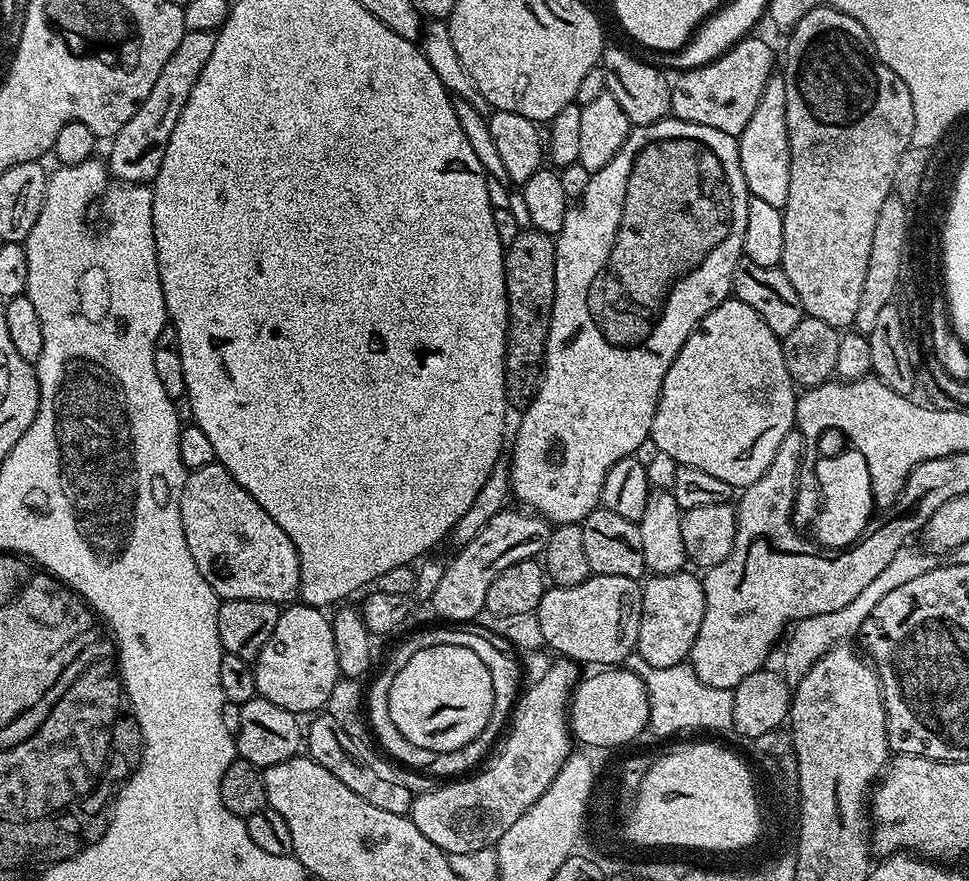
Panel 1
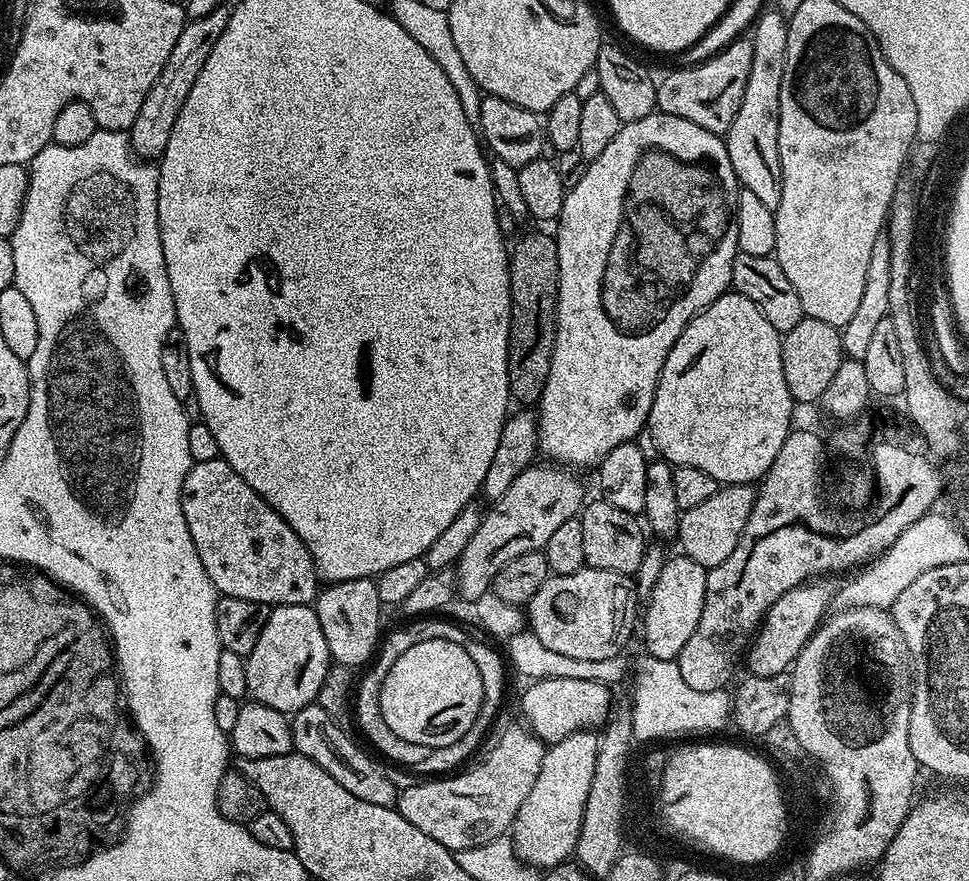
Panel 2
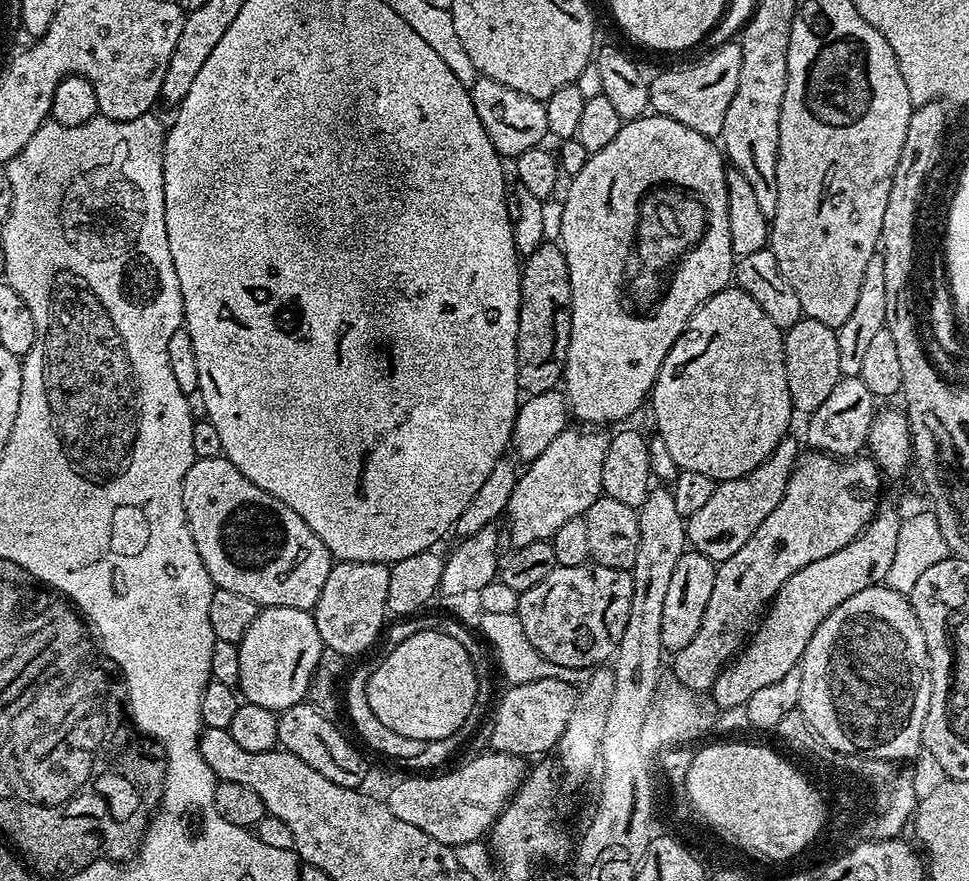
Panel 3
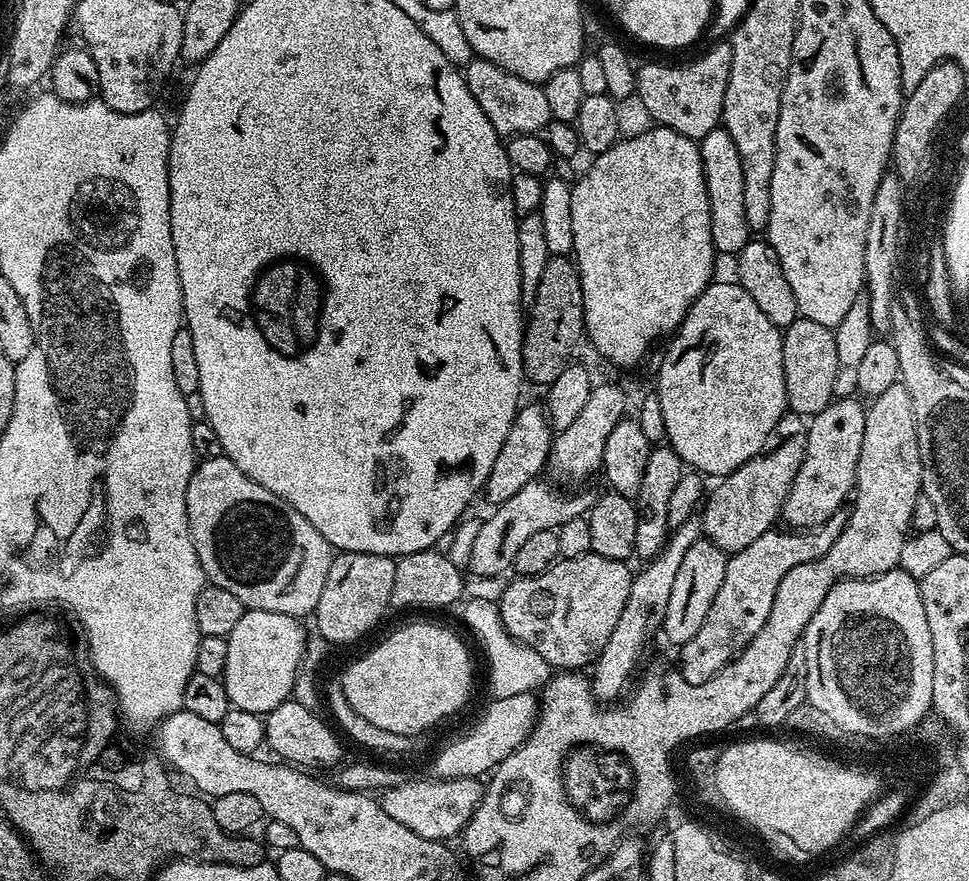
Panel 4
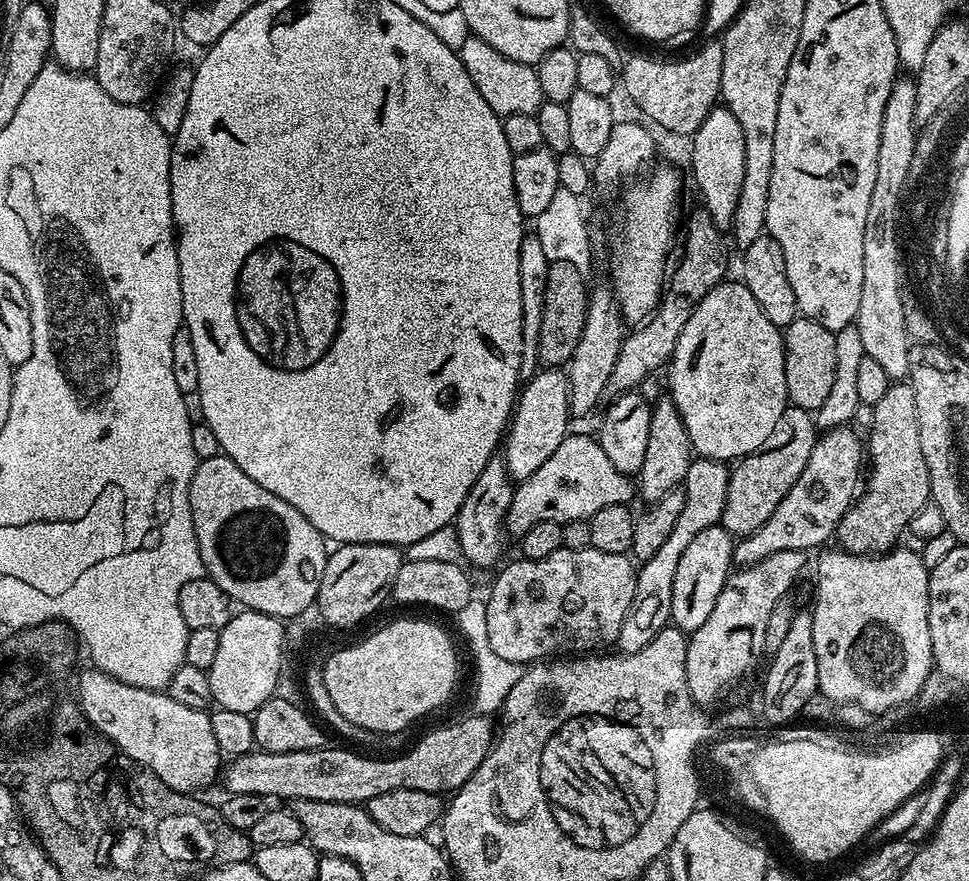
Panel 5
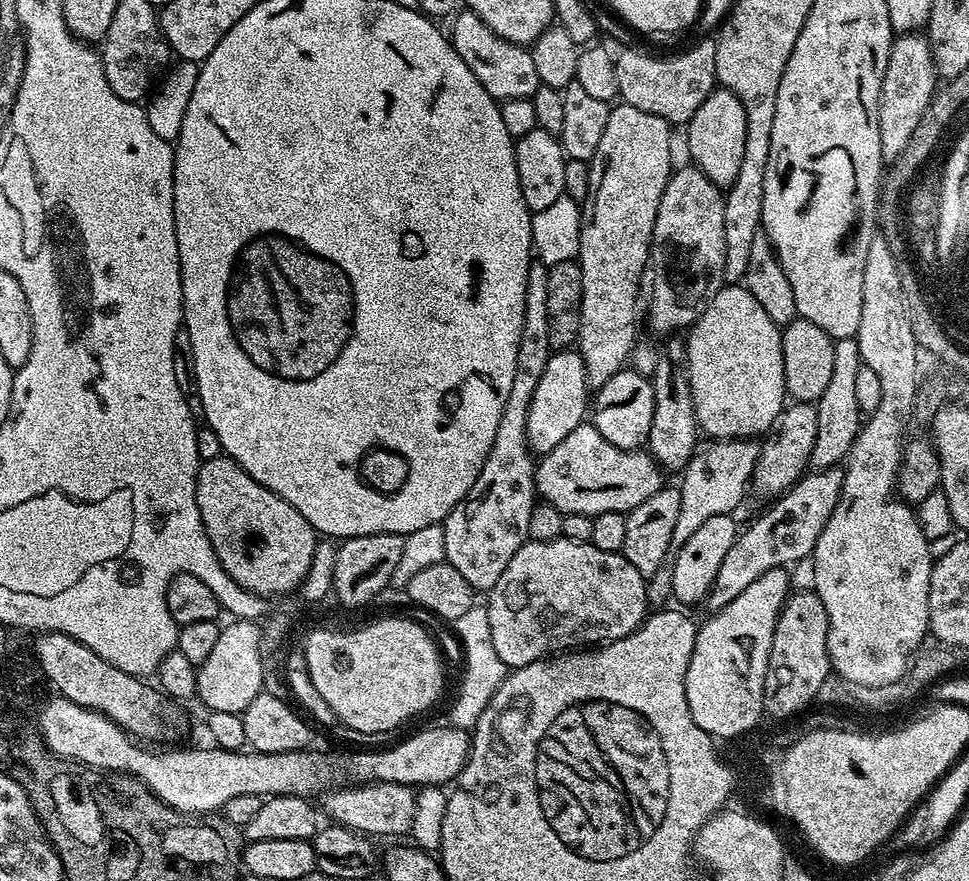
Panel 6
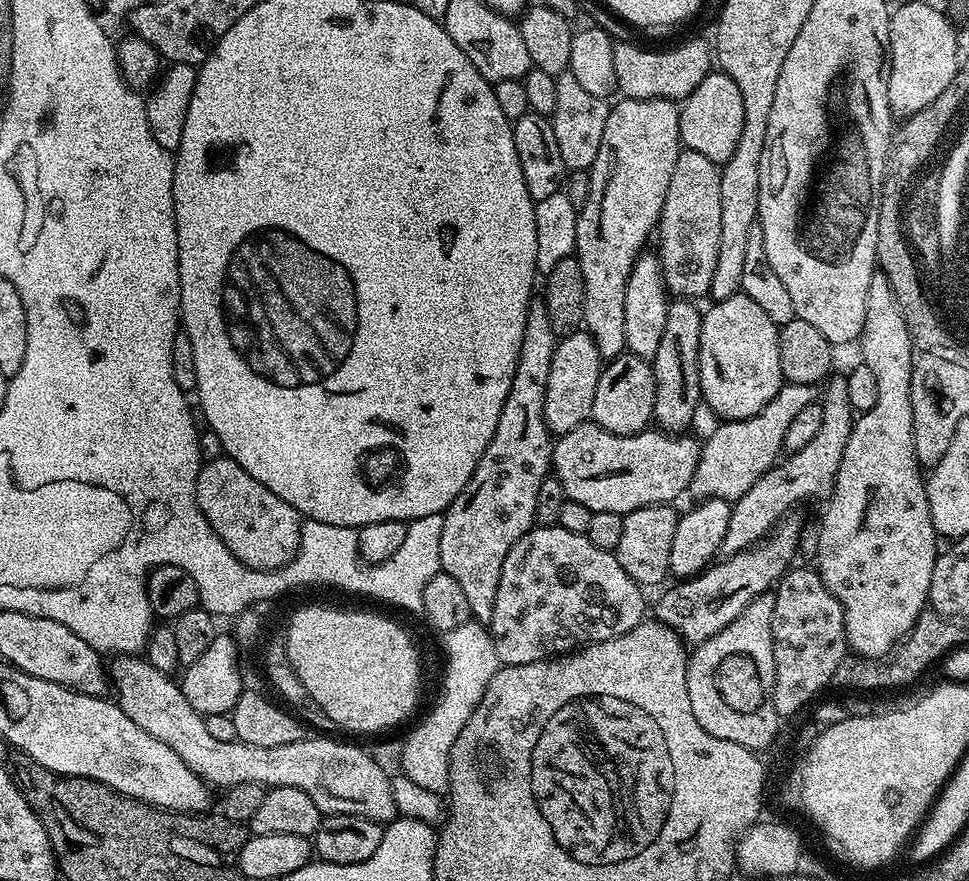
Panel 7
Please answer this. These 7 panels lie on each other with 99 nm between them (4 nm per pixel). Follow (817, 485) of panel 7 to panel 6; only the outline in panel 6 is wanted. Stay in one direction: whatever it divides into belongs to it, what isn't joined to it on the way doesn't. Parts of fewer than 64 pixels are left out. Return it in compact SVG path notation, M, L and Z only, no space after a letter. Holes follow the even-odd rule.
M855 339L837 340L834 346L834 371L822 398L815 401L818 434L814 438L811 467L816 470L835 468L847 457L862 427L862 413L856 401L856 376L862 361Z

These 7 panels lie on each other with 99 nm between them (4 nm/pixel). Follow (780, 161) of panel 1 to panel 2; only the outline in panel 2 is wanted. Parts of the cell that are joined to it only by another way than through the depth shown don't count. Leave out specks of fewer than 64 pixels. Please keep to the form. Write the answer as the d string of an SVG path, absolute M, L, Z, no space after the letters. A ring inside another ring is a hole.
M779 10L768 11L761 11L754 21L754 27L751 29L753 32L750 32L754 62L750 64L750 78L746 78L746 94L742 94L738 114L734 114L734 122L730 122L728 127L726 143L730 154L730 166L734 166L734 174L740 181L741 188L750 190L750 194L755 194L767 208L774 210L778 202L782 202L782 166L778 158L778 118L782 98L782 74L786 70L788 21L785 13Z

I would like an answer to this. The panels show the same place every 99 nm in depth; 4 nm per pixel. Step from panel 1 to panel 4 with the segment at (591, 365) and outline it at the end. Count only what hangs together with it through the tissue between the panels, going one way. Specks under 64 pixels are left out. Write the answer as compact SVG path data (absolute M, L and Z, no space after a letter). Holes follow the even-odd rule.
M651 127L641 136L632 136L629 140L621 138L614 146L610 146L610 150L599 153L593 159L596 161L585 170L584 177L577 184L575 182L571 185L570 213L573 231L571 255L574 257L582 286L586 340L587 343L589 340L610 363L617 364L620 368L634 367L651 350L655 340L660 340L663 336L671 337L675 333L692 303L707 290L709 284L713 283L712 271L716 268L716 260L718 261L718 253L710 232L710 198L706 192L704 167L697 141L686 138L673 128Z

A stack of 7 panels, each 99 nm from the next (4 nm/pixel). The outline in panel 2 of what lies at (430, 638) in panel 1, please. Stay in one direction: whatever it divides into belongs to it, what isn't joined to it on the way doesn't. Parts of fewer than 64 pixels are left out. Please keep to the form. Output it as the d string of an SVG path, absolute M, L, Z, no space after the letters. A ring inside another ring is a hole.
M412 618L401 628L396 628L392 633L383 637L382 643L379 645L378 651L374 659L367 665L364 677L359 677L358 683L354 688L354 720L360 723L360 728L364 731L367 743L375 748L380 744L380 740L384 740L384 736L388 736L388 732L384 732L386 722L382 718L382 706L380 705L380 691L382 690L382 682L386 678L386 674L390 674L390 666L394 666L394 662L398 662L398 658L402 654L406 654L406 650L410 650L410 646L418 646L418 642L426 642L430 638L442 638L446 642L458 642L458 646L462 646L466 650L466 654L470 654L474 666L478 666L478 674L482 678L482 686L488 684L488 696L496 696L496 705L503 709L506 704L506 690L504 689L504 668L506 669L506 660L503 655L500 656L488 644L483 644L476 636L471 636L468 632L463 632L456 624L451 624L448 620L436 620L440 618Z

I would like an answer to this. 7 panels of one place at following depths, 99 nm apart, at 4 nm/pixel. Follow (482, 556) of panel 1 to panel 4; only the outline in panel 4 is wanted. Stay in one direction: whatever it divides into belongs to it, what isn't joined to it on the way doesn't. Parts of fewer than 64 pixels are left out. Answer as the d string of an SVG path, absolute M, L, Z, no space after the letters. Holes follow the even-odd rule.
M593 383L590 398L586 398L586 406L582 406L578 418L574 418L574 422L570 422L570 426L559 429L553 435L546 472L557 485L583 485L580 484L583 480L590 479L595 472L597 475L603 469L606 438L610 438L614 426L618 426L618 422L625 415L624 407L627 404L628 400L618 385Z

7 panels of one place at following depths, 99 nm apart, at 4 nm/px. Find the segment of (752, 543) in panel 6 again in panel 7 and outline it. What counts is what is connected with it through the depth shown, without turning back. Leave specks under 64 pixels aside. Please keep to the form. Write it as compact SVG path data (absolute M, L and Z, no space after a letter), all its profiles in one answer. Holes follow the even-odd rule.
M792 519L781 520L755 548L721 559L705 568L699 576L676 582L673 588L665 587L656 604L655 619L674 629L688 646L706 642L706 638L714 638L714 634L726 630L726 626L730 626L754 598L769 591L789 571L800 544L800 524Z

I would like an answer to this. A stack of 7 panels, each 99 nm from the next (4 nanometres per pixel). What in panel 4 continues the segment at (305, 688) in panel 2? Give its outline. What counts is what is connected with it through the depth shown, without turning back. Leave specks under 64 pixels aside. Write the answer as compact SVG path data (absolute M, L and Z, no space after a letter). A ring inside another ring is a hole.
M249 608L226 637L226 670L222 677L233 708L264 716L292 695L304 651L306 629L297 617Z

